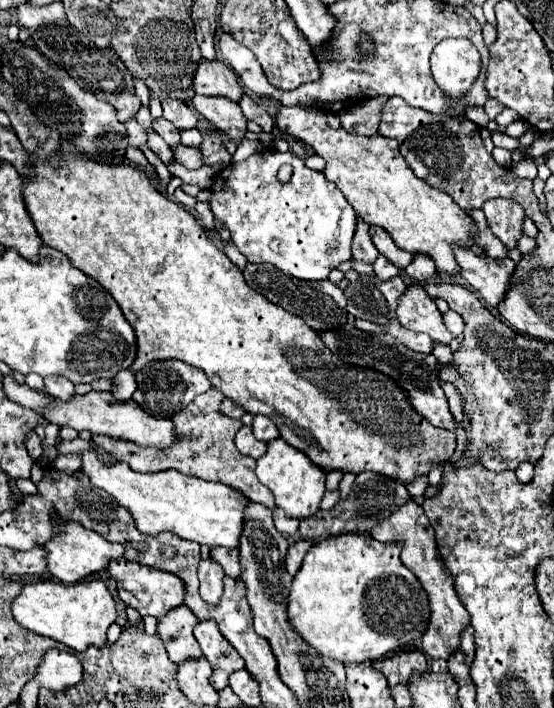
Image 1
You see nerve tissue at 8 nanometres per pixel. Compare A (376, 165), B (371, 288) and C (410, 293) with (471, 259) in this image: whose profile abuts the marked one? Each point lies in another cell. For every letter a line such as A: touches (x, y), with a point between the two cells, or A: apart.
A: touches (465, 247)
B: apart
C: apart

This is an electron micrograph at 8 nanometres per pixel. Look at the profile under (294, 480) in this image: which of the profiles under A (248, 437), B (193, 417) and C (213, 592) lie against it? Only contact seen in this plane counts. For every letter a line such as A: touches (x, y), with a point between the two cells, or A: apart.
A: touches (265, 451)
B: touches (263, 484)
C: apart

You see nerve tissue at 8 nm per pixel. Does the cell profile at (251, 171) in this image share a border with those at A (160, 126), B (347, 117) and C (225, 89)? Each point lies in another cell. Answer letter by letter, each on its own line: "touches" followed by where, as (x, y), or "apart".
A: apart
B: apart
C: apart

